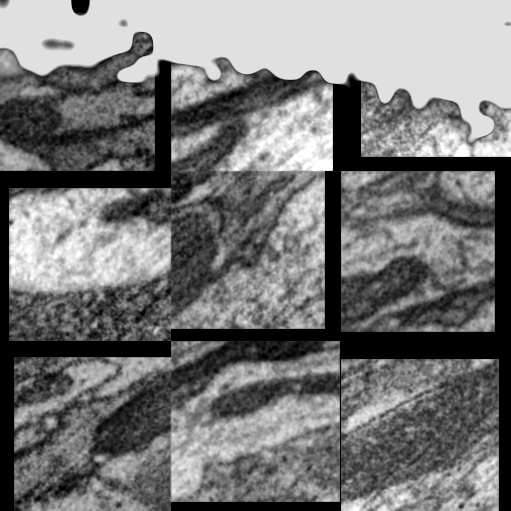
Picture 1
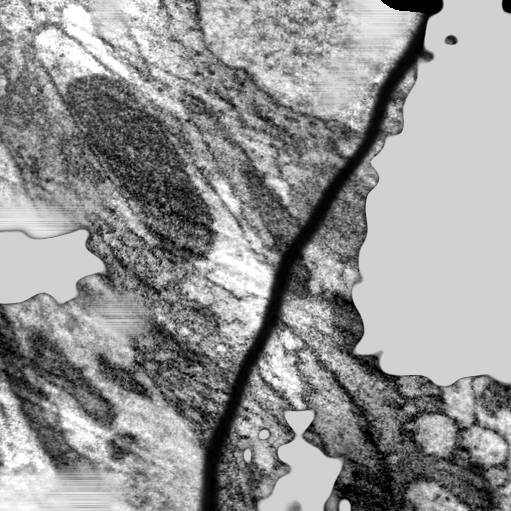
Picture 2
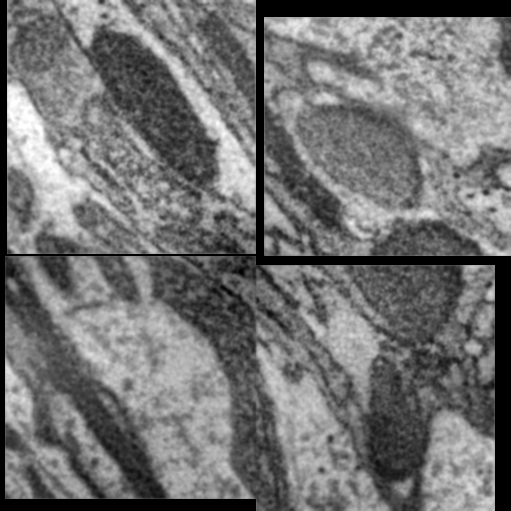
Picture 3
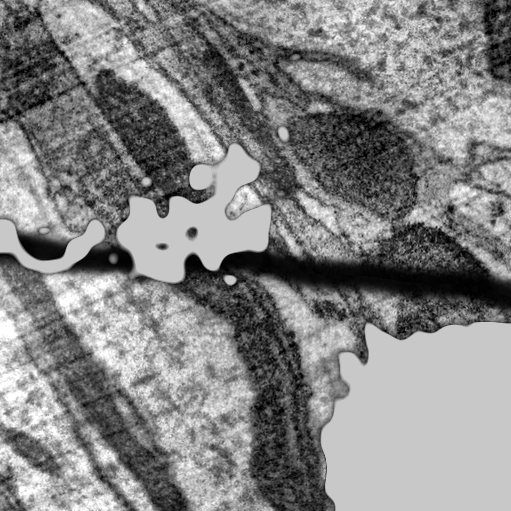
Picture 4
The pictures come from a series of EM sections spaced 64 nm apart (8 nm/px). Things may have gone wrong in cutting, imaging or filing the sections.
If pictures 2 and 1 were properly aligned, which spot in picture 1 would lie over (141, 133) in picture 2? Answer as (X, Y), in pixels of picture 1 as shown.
(448, 435)

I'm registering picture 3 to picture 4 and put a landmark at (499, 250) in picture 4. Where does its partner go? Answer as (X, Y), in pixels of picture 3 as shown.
(500, 233)

